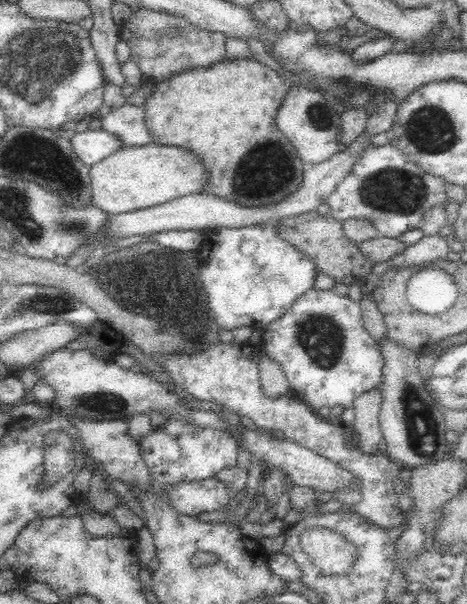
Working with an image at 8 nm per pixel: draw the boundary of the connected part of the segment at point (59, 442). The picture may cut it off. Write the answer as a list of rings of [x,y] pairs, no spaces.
[[[51,432],[45,436],[45,480],[41,488],[55,486],[59,480],[71,474],[75,468],[75,450],[73,442],[63,432]]]

